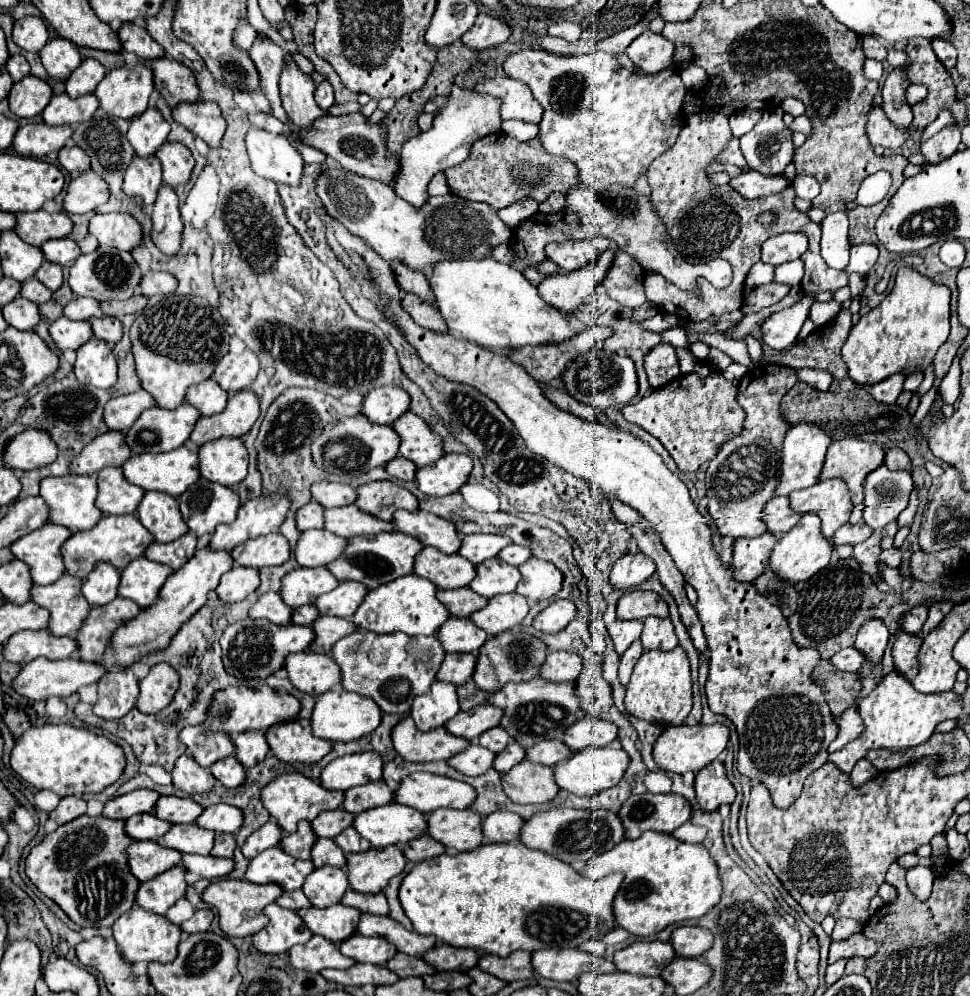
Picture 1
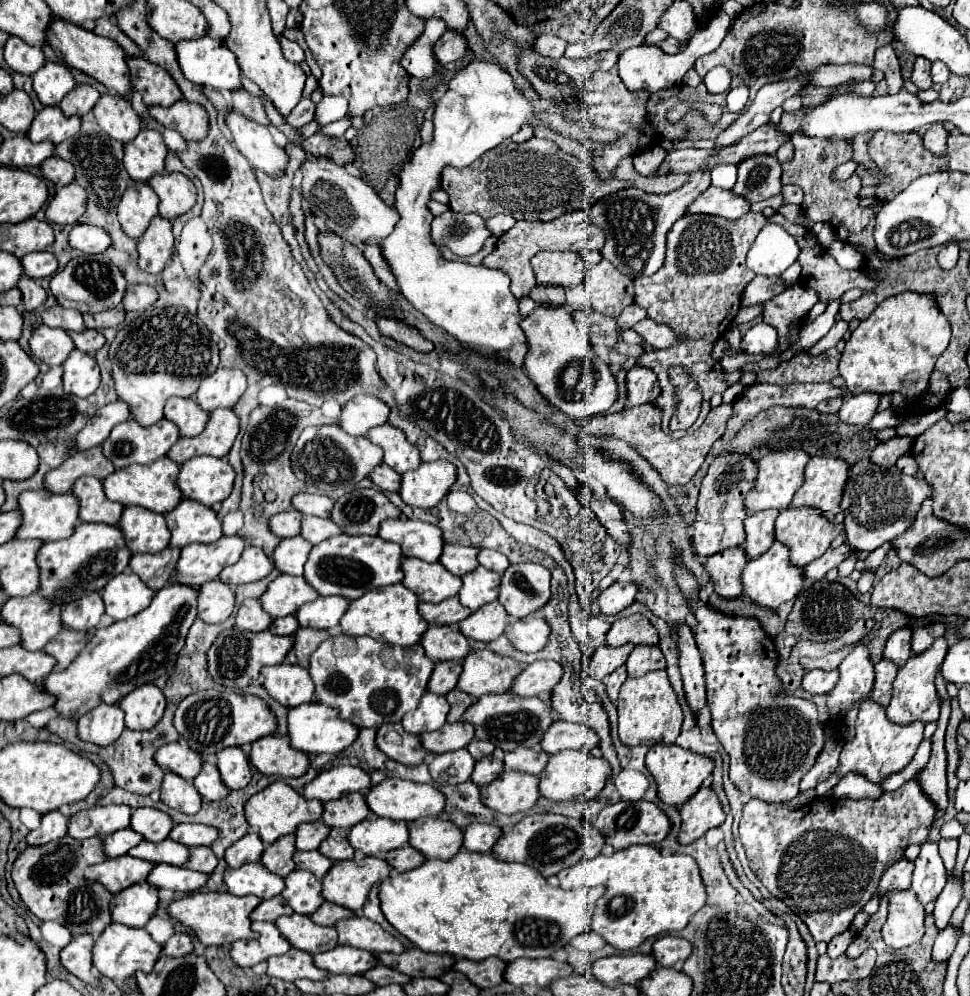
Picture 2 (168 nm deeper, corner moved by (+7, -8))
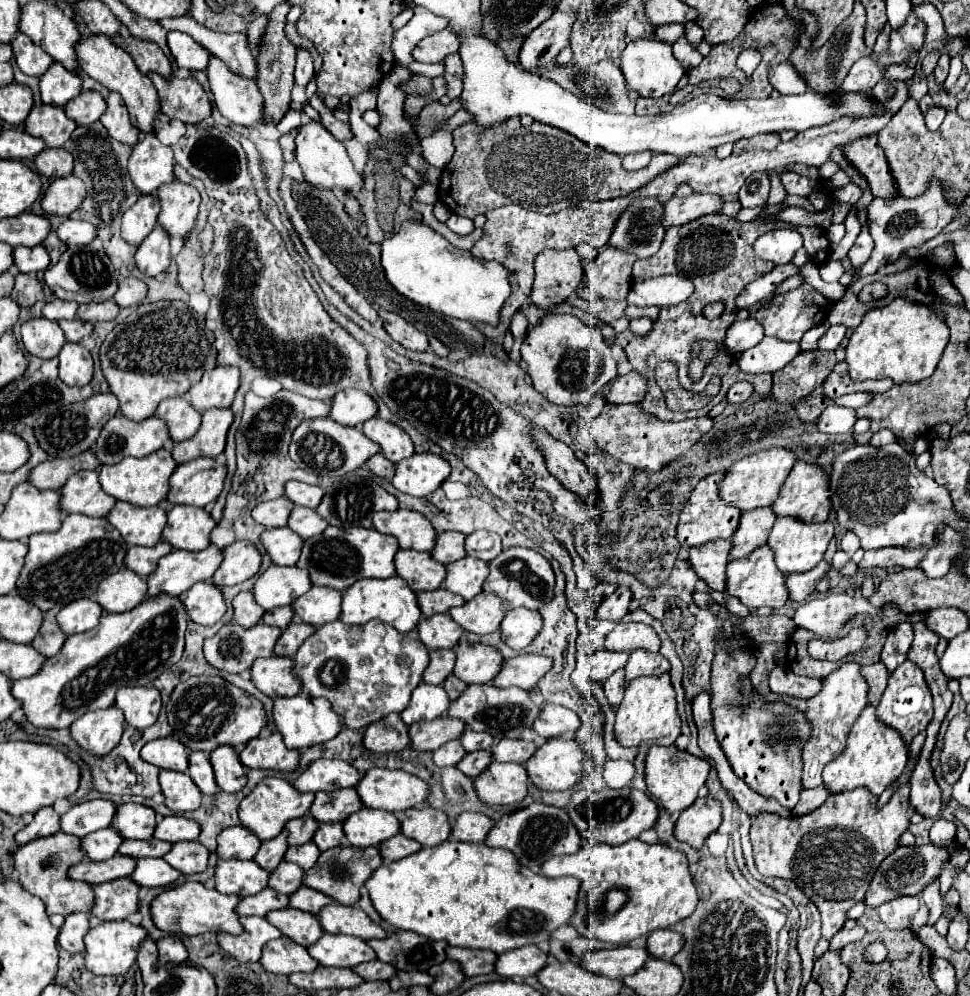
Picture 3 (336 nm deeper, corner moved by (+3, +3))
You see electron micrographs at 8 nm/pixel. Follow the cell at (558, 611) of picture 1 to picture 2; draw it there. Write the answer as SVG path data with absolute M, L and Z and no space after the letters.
M530 614L506 628L510 642L522 652L538 652L550 642L552 628L540 614Z

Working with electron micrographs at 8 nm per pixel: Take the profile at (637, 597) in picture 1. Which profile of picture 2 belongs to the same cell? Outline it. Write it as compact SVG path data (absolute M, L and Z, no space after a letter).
M632 614L626 618L618 618L608 634L606 642L610 646L622 646L626 642L632 644L658 644L658 630L650 624L650 620L642 614Z

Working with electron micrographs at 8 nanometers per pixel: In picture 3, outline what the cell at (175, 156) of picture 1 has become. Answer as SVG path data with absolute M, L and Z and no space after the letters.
M172 181L162 185L156 195L160 201L158 225L172 239L178 237L180 241L186 241L196 225L200 193L192 185Z

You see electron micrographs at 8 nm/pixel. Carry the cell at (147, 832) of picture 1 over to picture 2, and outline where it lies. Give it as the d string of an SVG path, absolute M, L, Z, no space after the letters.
M124 828L124 830L118 830L116 834L110 834L108 838L104 838L104 852L108 858L116 858L122 854L128 854L128 850L138 846L140 840L144 840L144 838L140 838L140 834L136 834L132 828Z

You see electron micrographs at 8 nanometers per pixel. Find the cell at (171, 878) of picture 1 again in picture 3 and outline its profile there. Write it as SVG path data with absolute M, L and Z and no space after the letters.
M128 877L92 885L94 905L90 913L102 921L120 921L138 909L138 885Z

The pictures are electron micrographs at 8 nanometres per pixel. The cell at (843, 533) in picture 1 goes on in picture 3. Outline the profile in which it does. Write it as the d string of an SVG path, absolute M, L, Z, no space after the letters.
M822 561L814 569L802 573L802 575L786 575L786 587L788 587L788 599L790 601L804 601L808 595L814 593L820 579L828 573L830 563Z

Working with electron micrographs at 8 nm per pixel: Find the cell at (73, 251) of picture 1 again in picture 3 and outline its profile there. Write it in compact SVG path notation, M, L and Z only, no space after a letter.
M42 245L16 247L12 255L14 255L14 265L20 273L38 273L48 269L50 265L50 257Z

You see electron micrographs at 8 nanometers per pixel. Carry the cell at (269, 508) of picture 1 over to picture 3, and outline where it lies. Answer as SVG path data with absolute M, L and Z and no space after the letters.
M208 547L206 551L198 551L198 553L190 553L190 551L172 551L168 555L164 555L156 567L156 571L152 571L152 575L148 575L146 585L148 585L148 597L156 597L160 593L170 595L170 597L180 597L182 593L186 593L194 583L200 581L210 581L214 571L220 567L220 559L222 551L216 547Z

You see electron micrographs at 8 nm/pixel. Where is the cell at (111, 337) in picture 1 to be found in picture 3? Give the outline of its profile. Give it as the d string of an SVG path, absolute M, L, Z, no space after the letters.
M72 319L72 321L58 321L60 329L64 331L64 337L66 341L70 343L76 343L80 337L86 337L92 333L92 323L86 323L86 321L80 321L80 319Z

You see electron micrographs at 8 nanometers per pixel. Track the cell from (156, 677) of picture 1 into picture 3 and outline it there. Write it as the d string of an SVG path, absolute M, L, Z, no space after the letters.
M120 687L116 693L116 703L130 727L146 729L156 723L162 699L156 687Z

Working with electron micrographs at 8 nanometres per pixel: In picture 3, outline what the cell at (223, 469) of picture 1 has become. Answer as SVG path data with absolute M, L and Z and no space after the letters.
M198 457L178 465L170 477L170 489L164 501L172 505L206 507L218 499L224 487L226 467L214 459Z

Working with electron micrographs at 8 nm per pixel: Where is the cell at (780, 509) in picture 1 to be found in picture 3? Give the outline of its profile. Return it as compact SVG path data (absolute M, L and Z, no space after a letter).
M770 507L744 511L740 515L738 529L732 535L732 551L730 559L740 559L756 551L760 545L766 545L766 539L770 535L770 529L774 525L776 517L772 515Z

